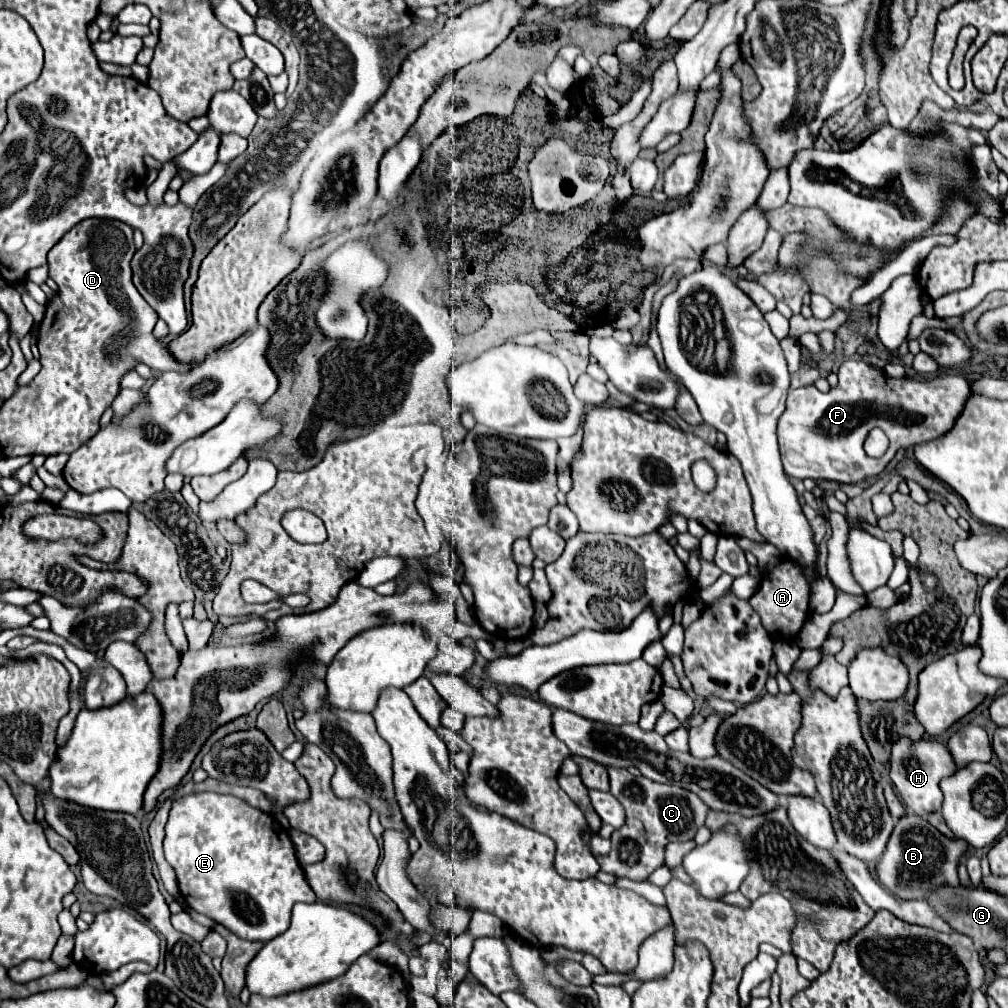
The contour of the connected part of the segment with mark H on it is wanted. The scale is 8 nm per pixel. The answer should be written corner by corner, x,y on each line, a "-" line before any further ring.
907,738
895,742
893,752
891,752
891,782
895,786
895,790
899,792
901,800
905,802
905,806
919,814
919,816
927,816
929,812
941,810
943,804
943,792
939,788
941,778
951,776
957,770
947,746
943,746
941,742
935,740
917,740
911,742

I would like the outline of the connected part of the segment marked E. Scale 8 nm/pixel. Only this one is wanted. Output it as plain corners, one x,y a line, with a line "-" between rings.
201,792
175,800
167,836
163,840
165,860
177,874
179,890
189,908
213,918
243,940
267,942
289,928
291,908
297,902
315,902
315,892
305,880
303,868
295,856
289,832
271,816
231,794

